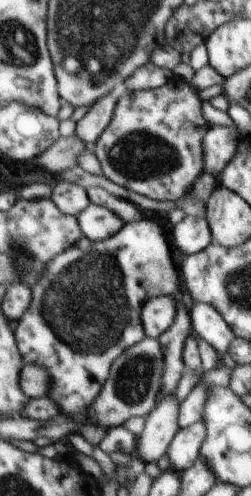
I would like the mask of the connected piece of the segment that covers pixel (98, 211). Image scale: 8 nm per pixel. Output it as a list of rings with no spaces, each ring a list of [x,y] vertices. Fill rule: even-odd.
[[[90,203],[77,219],[84,237],[91,241],[109,239],[126,224],[115,212],[93,203]]]

